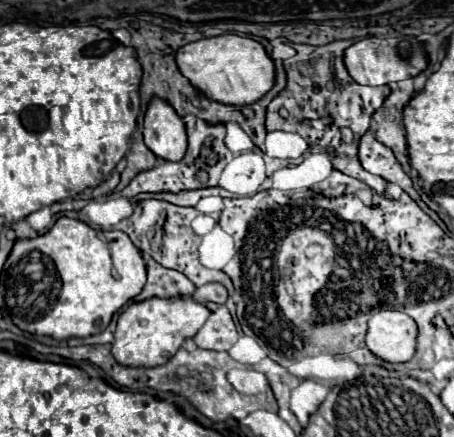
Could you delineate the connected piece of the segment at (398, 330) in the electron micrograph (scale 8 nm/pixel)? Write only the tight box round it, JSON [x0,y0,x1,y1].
[366,310,416,362]

